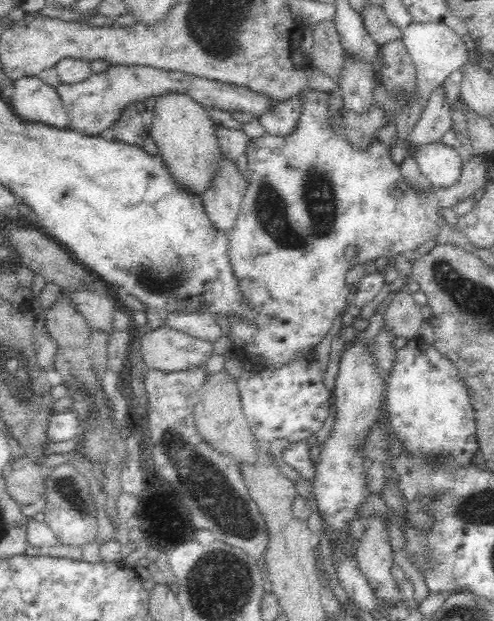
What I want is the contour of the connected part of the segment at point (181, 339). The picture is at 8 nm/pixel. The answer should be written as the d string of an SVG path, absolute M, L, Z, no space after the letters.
M159 327L142 337L141 346L148 369L178 372L207 362L214 342Z

